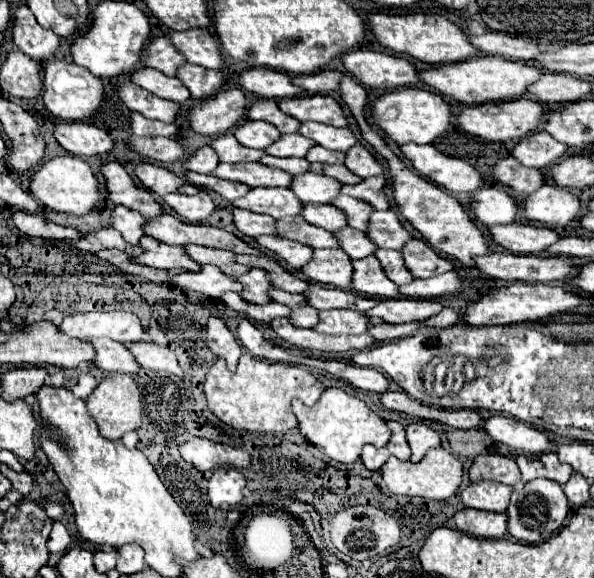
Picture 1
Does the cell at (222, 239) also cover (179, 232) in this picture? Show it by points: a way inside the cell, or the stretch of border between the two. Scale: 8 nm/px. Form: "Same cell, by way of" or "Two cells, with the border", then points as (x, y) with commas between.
Same cell, by way of (203, 237)

